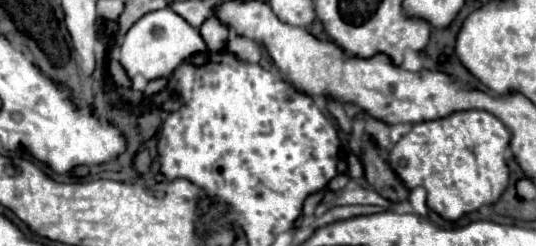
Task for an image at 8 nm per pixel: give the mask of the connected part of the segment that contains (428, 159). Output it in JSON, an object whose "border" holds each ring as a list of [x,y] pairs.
{"border":[[[463,110],[453,112],[445,118],[419,122],[405,134],[395,148],[389,152],[389,162],[395,174],[407,188],[423,186],[427,190],[427,206],[445,220],[459,220],[463,214],[479,210],[483,204],[493,204],[509,184],[509,168],[505,150],[509,148],[511,134],[507,126],[487,110]]]}

